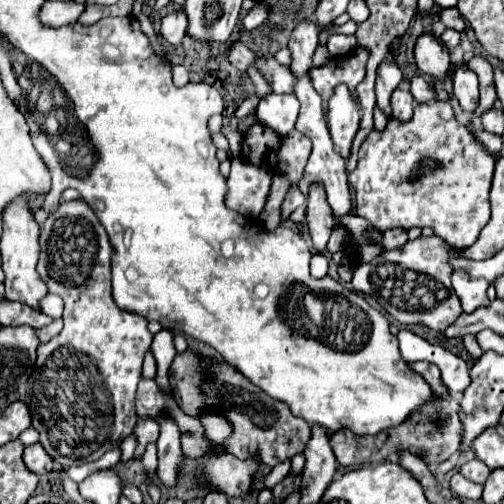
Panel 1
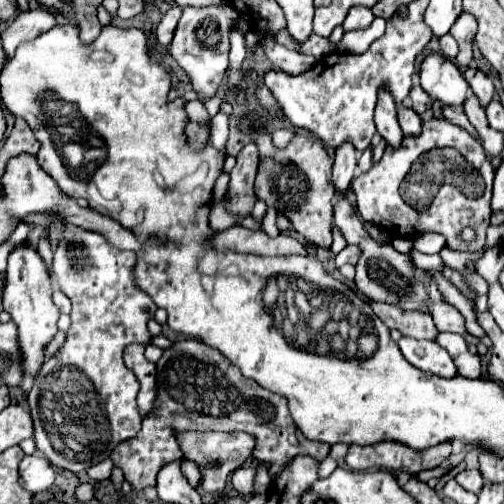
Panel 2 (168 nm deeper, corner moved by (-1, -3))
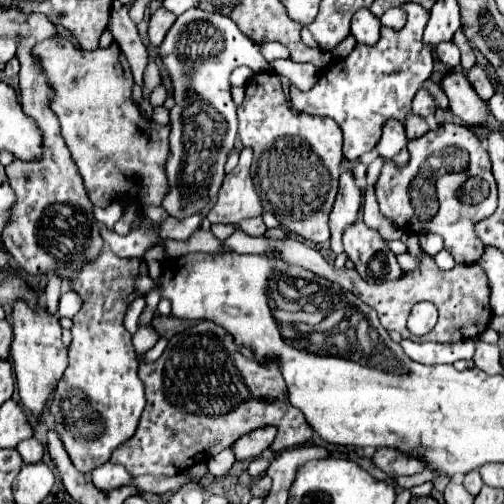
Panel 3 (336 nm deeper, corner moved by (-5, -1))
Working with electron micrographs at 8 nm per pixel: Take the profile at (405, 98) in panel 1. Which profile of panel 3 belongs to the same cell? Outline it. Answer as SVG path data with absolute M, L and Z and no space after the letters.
M410 114L410 116L406 118L404 126L406 126L406 134L408 134L410 140L420 138L420 136L424 136L424 134L430 130L428 124L426 124L426 120L424 120L422 116L416 116L416 114Z

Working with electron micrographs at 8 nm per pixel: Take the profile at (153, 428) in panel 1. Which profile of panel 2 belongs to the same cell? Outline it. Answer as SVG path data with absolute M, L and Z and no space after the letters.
M188 338L178 340L164 350L160 362L156 362L158 372L158 400L154 400L154 412L142 418L142 430L118 444L110 454L114 466L124 472L124 478L132 484L134 490L144 490L156 486L158 470L174 460L182 460L182 450L178 446L176 434L186 430L218 430L218 432L248 432L256 436L258 446L254 458L266 462L270 476L276 478L284 466L298 454L314 456L324 460L330 446L326 442L312 442L298 432L294 424L286 398L262 388L258 382L242 376L222 352L208 348L200 340Z

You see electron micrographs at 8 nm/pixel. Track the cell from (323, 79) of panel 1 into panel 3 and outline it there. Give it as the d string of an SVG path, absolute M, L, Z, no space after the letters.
M406 2L402 10L408 14L404 28L382 28L376 44L356 44L346 58L334 60L334 64L322 70L310 90L298 90L294 84L288 88L290 104L296 112L336 120L344 132L344 156L350 162L358 160L360 154L370 152L378 144L382 124L388 118L398 118L400 122L406 120L414 94L432 72L432 46L422 40L428 10L414 2Z

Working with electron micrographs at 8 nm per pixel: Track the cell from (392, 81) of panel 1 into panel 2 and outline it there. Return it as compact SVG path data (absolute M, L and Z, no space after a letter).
M382 90L380 98L378 98L374 122L376 122L378 134L386 140L386 144L392 146L392 148L398 148L400 142L402 142L402 138L404 138L404 134L402 134L400 124L396 120L396 104L394 104L390 92Z

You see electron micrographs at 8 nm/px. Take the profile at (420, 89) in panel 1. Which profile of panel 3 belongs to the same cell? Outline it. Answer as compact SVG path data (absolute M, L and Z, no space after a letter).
M422 86L416 96L414 96L414 102L412 102L412 112L418 114L418 116L428 116L428 114L434 114L436 112L436 102L432 98L432 94L426 90L426 86Z

